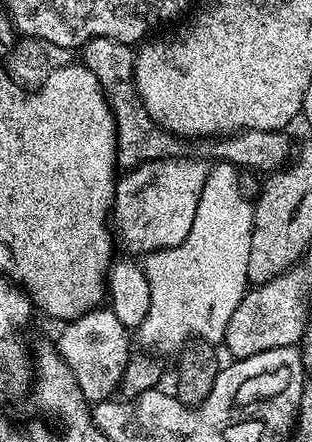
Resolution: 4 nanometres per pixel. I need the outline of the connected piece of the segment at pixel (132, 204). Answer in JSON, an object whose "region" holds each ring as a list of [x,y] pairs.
{"region":[[[198,156],[170,157],[138,164],[115,183],[112,224],[123,244],[132,252],[149,254],[175,248],[188,236],[195,222],[200,194],[213,165]]]}

